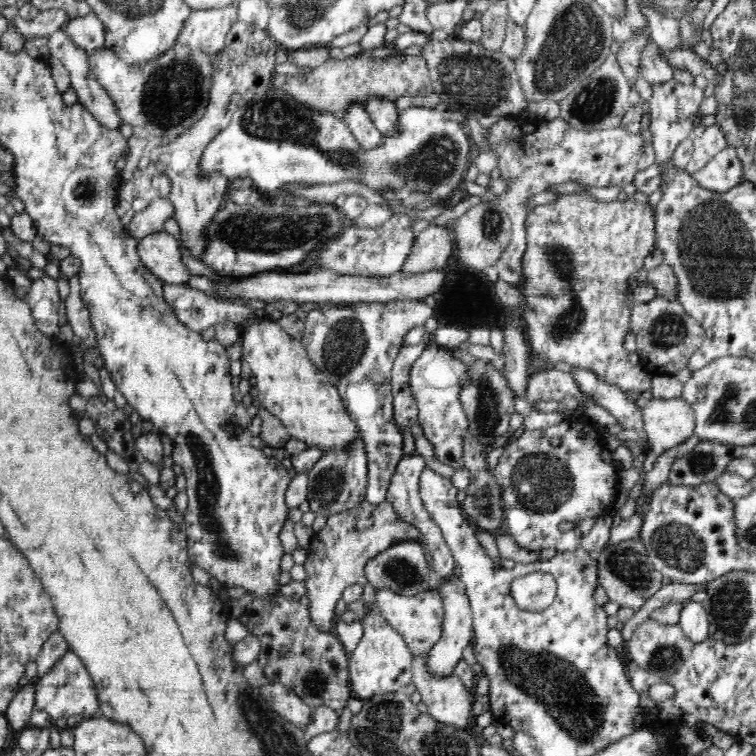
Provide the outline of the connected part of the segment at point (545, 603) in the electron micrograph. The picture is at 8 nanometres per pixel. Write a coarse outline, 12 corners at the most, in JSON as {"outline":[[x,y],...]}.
{"outline":[[549,574],[517,577],[510,591],[520,610],[542,612],[554,603]]}

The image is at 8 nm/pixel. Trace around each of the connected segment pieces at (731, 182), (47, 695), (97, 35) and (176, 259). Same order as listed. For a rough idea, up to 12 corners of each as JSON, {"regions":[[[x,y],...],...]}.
{"regions":[[[734,149],[691,174],[698,186],[729,192],[744,181]],[[68,649],[34,684],[35,711],[99,715],[97,690]],[[94,12],[70,18],[63,30],[88,56],[104,45]],[[168,232],[138,239],[138,258],[165,284],[190,272]]]}

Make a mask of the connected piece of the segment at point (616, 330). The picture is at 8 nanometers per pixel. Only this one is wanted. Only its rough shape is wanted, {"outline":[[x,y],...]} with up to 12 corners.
{"outline":[[562,195],[527,214],[534,356],[650,388],[628,361],[654,208]]}

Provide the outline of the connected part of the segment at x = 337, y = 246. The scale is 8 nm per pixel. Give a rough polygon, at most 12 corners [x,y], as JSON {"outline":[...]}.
{"outline":[[410,216],[352,225],[318,252],[340,275],[390,276],[410,254]]}

